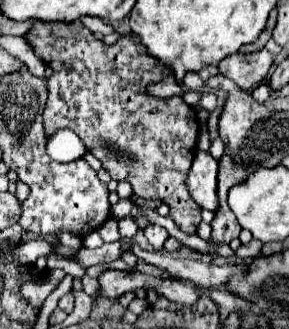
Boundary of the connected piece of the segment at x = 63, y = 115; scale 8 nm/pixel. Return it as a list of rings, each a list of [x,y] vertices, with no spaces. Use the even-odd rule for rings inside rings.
[[[35,22],[35,26],[31,28],[31,32],[25,36],[27,42],[33,46],[35,54],[39,58],[43,58],[45,64],[49,64],[53,68],[53,76],[49,78],[49,100],[47,100],[47,108],[43,112],[43,120],[45,120],[45,134],[51,136],[55,130],[59,128],[69,128],[73,130],[81,140],[83,144],[87,146],[87,150],[101,160],[103,168],[111,174],[113,180],[127,180],[131,182],[133,186],[133,194],[141,196],[141,198],[159,198],[163,200],[165,204],[169,204],[171,208],[171,218],[175,220],[175,224],[185,232],[185,234],[197,234],[197,228],[199,228],[199,222],[201,222],[201,206],[189,196],[189,190],[187,190],[187,174],[189,174],[189,168],[191,168],[191,162],[193,162],[193,156],[195,156],[195,150],[197,150],[197,136],[199,136],[199,120],[197,120],[197,110],[187,106],[183,102],[181,96],[173,96],[173,98],[153,98],[147,94],[147,86],[155,84],[155,82],[161,82],[163,78],[167,76],[173,76],[173,70],[163,66],[163,62],[159,62],[157,58],[151,58],[151,54],[147,54],[147,48],[143,44],[135,44],[131,42],[129,38],[119,38],[113,46],[107,46],[103,44],[101,40],[97,40],[93,36],[91,30],[87,30],[81,22]]]

